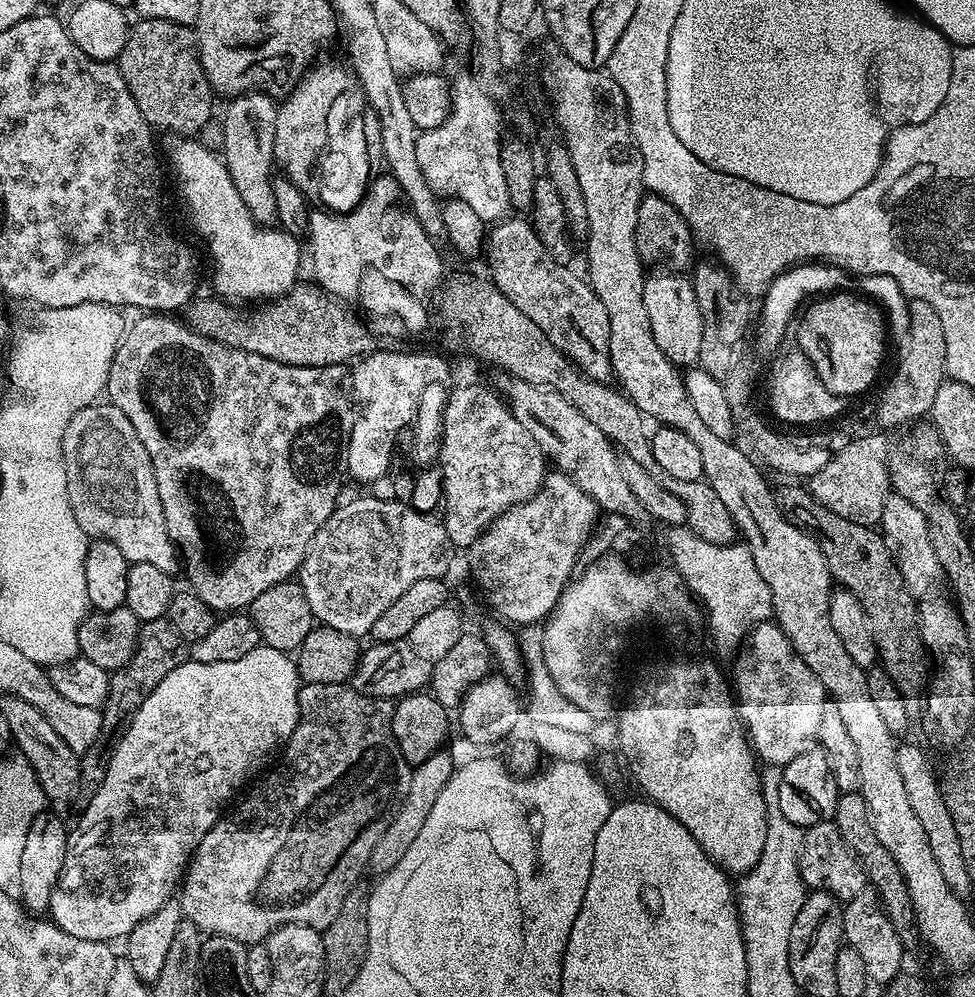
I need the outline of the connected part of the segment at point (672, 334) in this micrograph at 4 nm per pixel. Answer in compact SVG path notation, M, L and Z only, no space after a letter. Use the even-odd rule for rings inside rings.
M657 271L657 276L649 275L644 282L642 302L646 302L646 315L650 317L650 330L658 350L666 354L670 363L677 366L692 366L700 359L702 350L702 310L698 310L698 298L694 286L687 275Z

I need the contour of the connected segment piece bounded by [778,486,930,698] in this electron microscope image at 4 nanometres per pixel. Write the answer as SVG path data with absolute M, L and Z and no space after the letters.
M804 486L782 489L778 492L778 503L785 513L799 521L804 531L816 537L833 581L862 602L876 643L879 665L894 678L894 684L904 697L913 698L919 692L921 695L930 683L930 657L920 637L918 604L904 585L902 574L896 571L883 535L867 524L837 520Z

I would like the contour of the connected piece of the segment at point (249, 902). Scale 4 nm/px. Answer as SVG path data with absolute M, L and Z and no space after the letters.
M347 683L304 684L301 687L300 717L290 734L288 743L282 749L282 755L279 757L279 759L281 758L280 765L244 801L241 799L235 805L236 809L233 807L208 831L206 838L202 838L202 842L196 848L192 861L188 863L183 881L178 888L178 903L183 919L194 922L194 926L198 926L201 933L208 936L234 938L247 946L267 941L269 934L287 924L301 924L323 930L330 926L330 922L334 922L334 918L338 918L338 910L342 910L345 898L351 894L353 888L361 883L360 875L365 875L370 850L374 850L378 838L382 838L382 834L386 834L386 826L390 826L390 822L394 822L394 818L402 806L402 798L406 798L406 790L410 790L412 768L406 762L406 758L402 758L402 750L398 750L398 742L394 738L393 707L391 699L355 692Z

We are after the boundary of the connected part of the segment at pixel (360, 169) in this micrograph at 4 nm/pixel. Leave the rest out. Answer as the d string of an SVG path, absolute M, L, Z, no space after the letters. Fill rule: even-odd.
M345 87L334 98L333 105L326 114L326 146L317 164L316 195L318 194L325 209L339 215L352 212L364 199L368 185L372 182L368 146L364 138L367 100L363 93L354 93L351 88Z

